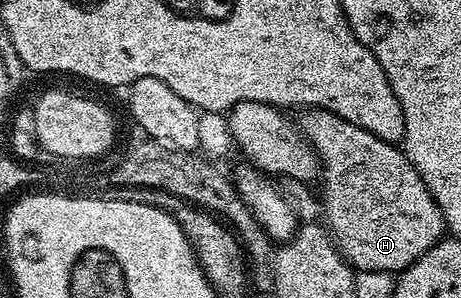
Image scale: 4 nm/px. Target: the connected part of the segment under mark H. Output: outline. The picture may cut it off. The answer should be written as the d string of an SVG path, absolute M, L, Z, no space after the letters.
M307 109L297 117L299 130L307 142L315 148L321 162L321 213L325 224L339 247L339 253L352 269L365 271L385 271L398 275L408 269L429 247L443 240L443 216L445 210L435 200L432 186L409 163L407 154L398 144L377 139L369 131L333 115L328 109Z

